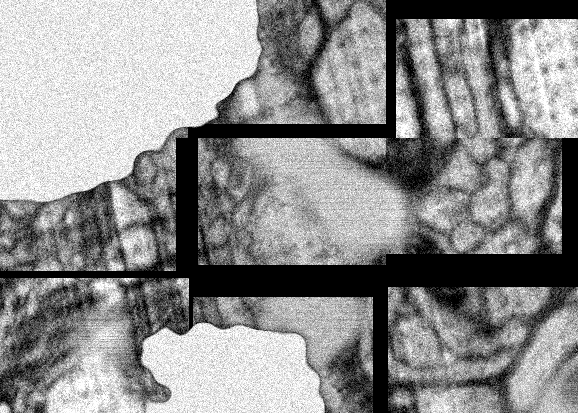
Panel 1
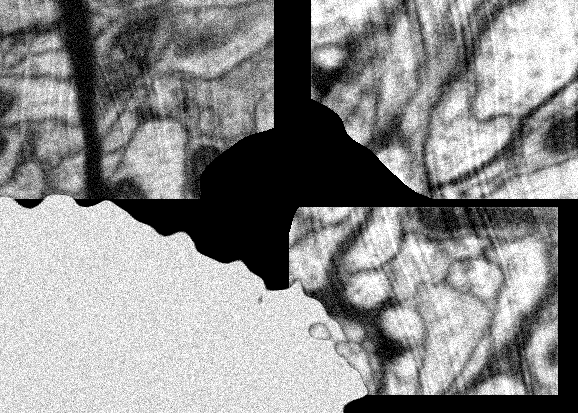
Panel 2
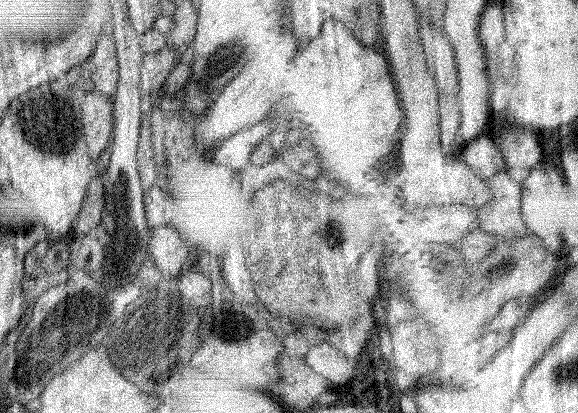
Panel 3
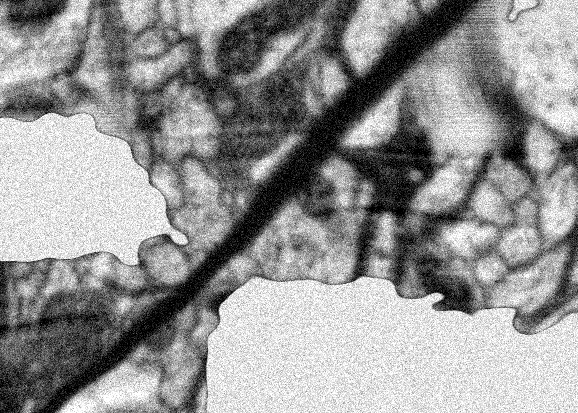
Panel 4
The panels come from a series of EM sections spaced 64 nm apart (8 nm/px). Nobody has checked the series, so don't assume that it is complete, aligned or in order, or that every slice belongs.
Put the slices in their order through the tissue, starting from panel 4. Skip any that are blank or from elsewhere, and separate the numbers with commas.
4, 1, 3, 2

